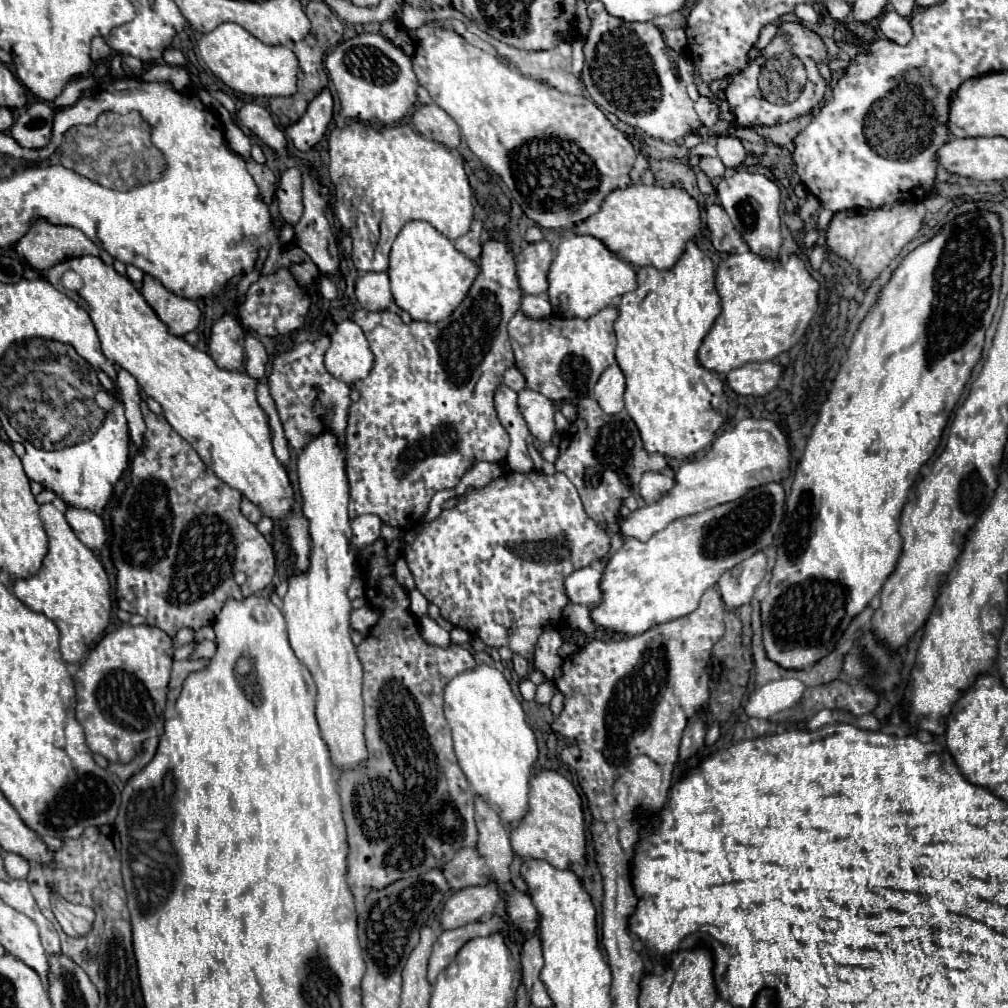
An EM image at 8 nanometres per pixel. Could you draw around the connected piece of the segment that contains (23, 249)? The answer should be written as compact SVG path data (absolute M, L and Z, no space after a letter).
M34 218L34 220L30 222L28 232L26 232L26 234L18 240L18 244L16 244L16 252L18 252L18 256L24 258L32 268L36 268L36 270L40 270L40 272L48 270L50 266L54 266L54 264L58 264L58 262L62 262L62 260L66 260L66 258L86 256L86 254L98 256L98 258L102 258L106 264L112 264L112 262L114 262L114 258L112 258L108 252L104 252L102 248L98 248L92 240L88 240L82 230L78 230L78 228L74 228L74 226L56 226L56 224L50 224L50 222L44 220L44 218Z

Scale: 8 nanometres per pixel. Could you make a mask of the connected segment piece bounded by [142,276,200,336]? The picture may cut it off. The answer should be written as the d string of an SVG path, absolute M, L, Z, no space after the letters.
M144 276L142 296L150 304L150 308L156 312L156 316L168 326L170 334L184 336L198 328L200 322L200 310L194 300L178 298L176 294L170 294L158 280L152 276Z

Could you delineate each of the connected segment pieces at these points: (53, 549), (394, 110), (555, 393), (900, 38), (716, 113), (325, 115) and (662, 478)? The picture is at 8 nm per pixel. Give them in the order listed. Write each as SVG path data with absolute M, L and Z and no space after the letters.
M42 504L40 516L48 534L48 554L36 576L14 582L14 594L30 610L48 616L60 630L60 652L70 664L80 664L92 644L100 638L110 622L112 594L108 574L90 548L72 532L64 514L54 504Z
M382 32L358 34L340 42L328 52L326 68L334 88L338 90L342 114L348 118L358 118L372 124L376 120L380 124L392 126L400 122L416 102L418 80L412 70L412 62L404 50L388 40Z
M606 306L588 320L582 318L530 318L516 312L508 322L508 334L516 356L518 370L526 376L526 386L546 394L552 402L576 402L588 396L598 382L600 374L616 364L616 334L614 320L618 318L616 306Z
M894 10L884 12L880 16L880 30L886 38L898 42L898 44L908 44L912 38L912 28L910 22L906 18L902 18L900 14L896 14Z
M700 96L694 104L694 108L698 110L698 116L702 118L702 124L706 128L714 128L714 124L720 120L720 106L708 98L708 96Z
M324 88L308 106L306 114L292 126L286 128L288 138L294 142L294 146L302 152L310 150L320 138L324 136L332 120L332 94L330 88Z
M646 472L640 480L640 496L644 498L646 504L658 502L664 494L668 494L674 488L674 478L666 474L656 474L656 472Z

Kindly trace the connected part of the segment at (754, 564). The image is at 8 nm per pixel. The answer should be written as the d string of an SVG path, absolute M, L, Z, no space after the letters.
M756 552L752 558L746 558L718 580L718 590L726 606L738 608L752 600L756 586L762 582L766 570L764 552Z

